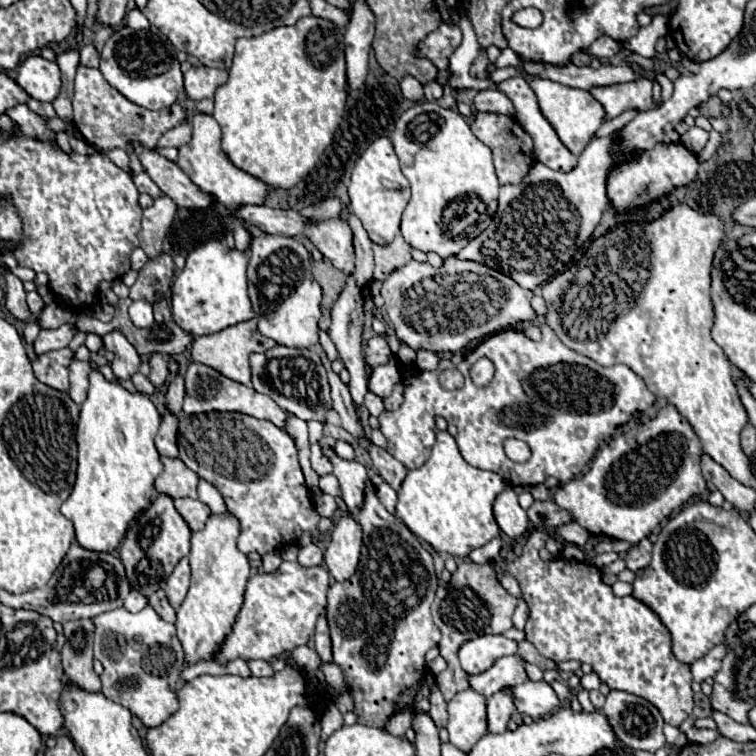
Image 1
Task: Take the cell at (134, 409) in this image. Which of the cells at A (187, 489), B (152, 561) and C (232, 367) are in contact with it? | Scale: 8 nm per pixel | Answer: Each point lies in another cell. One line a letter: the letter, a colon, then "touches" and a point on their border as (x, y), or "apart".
A: touches (158, 475)
B: touches (133, 521)
C: apart

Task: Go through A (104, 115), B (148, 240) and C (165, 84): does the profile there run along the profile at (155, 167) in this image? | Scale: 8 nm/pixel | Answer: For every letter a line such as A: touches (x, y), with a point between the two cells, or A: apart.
A: touches (137, 156)
B: touches (171, 199)
C: apart

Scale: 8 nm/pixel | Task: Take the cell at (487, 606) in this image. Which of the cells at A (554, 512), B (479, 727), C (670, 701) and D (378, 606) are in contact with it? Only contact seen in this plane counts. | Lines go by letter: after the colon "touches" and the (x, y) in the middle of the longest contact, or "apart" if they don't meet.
A: apart
B: touches (457, 692)
C: touches (494, 573)
D: touches (432, 617)

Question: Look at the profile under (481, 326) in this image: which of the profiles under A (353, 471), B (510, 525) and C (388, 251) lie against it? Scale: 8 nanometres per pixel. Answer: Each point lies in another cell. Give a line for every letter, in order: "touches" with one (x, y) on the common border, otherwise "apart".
A: apart
B: apart
C: touches (396, 268)

